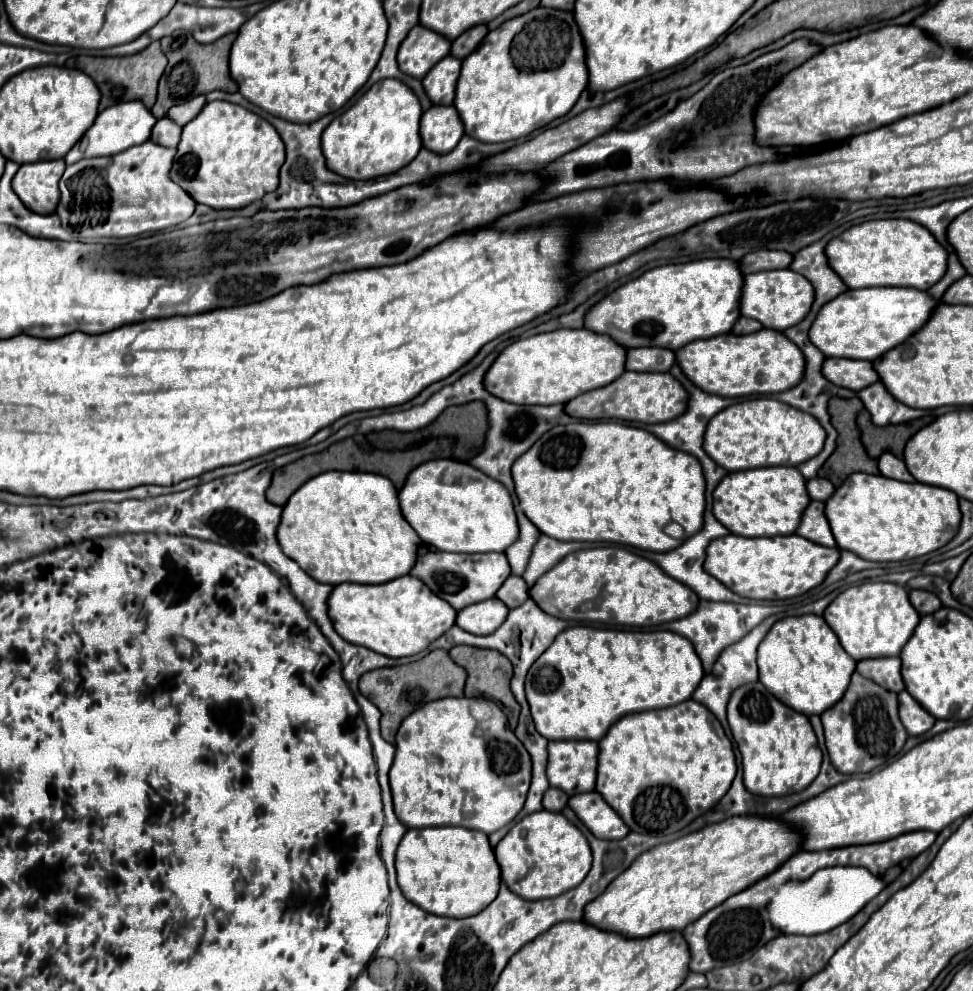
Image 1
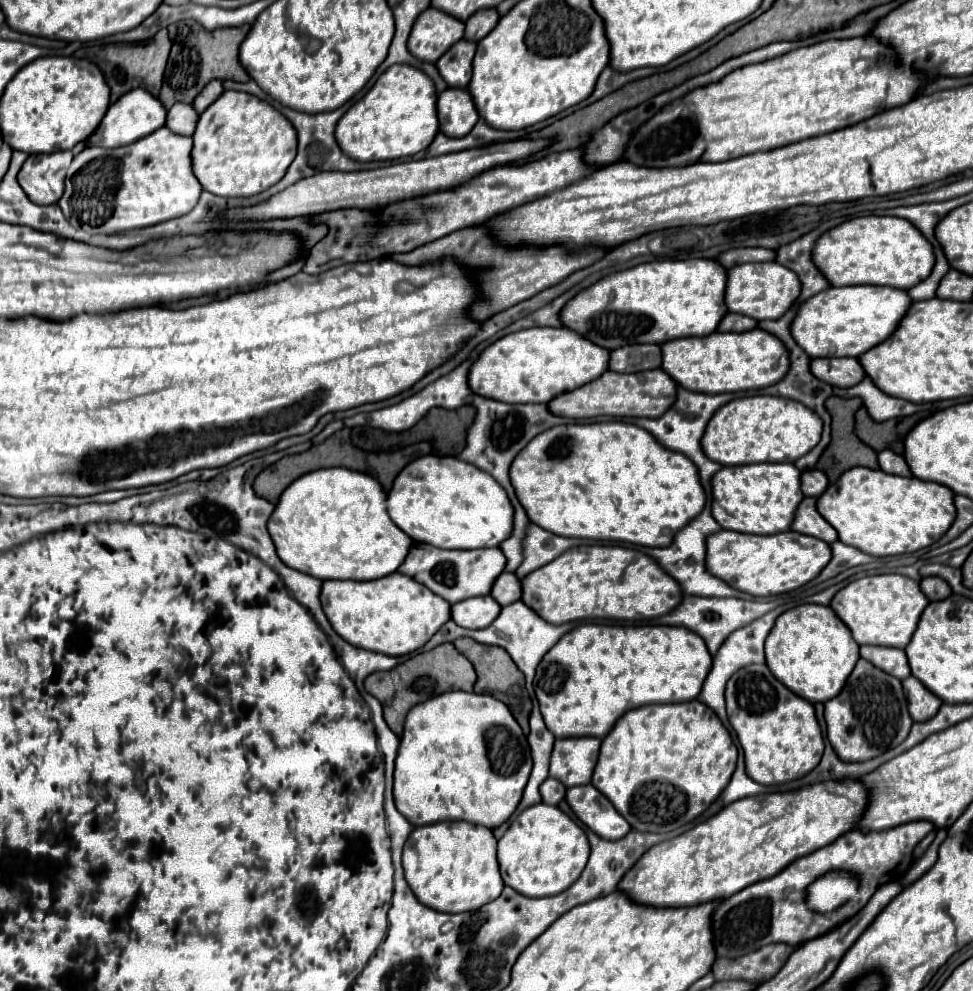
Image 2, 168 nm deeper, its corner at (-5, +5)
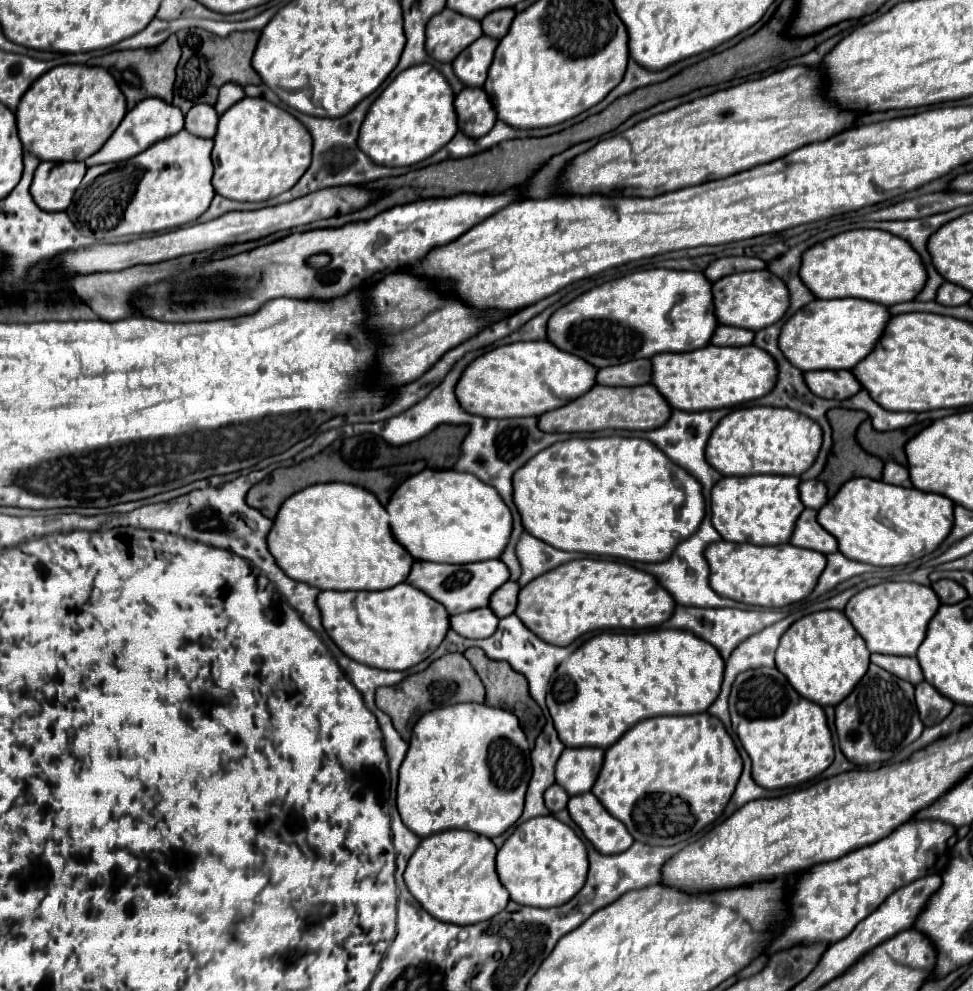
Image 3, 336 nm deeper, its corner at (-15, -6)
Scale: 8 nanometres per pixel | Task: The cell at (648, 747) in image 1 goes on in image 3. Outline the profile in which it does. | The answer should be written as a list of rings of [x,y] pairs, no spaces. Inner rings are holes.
[[[703,712],[691,716],[655,716],[629,728],[621,740],[605,750],[605,762],[591,792],[599,802],[621,820],[629,834],[643,844],[673,846],[699,834],[707,824],[715,822],[735,792],[741,776],[741,756],[723,728],[721,720]]]

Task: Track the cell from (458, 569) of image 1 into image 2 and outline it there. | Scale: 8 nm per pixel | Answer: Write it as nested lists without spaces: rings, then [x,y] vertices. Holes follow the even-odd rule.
[[[415,543],[399,567],[399,573],[413,577],[415,581],[429,587],[433,593],[445,597],[451,605],[477,597],[489,595],[493,581],[505,571],[505,555],[499,547],[495,549],[475,549],[475,551],[447,551],[431,545]]]

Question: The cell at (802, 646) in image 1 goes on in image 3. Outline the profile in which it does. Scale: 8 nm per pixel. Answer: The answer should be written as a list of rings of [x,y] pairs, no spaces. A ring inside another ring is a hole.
[[[821,610],[789,626],[781,636],[775,666],[803,698],[819,706],[837,706],[865,676],[869,668],[869,650],[841,610]]]

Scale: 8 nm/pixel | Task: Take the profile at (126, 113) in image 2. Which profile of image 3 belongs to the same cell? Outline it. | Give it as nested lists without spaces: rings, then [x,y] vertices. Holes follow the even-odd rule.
[[[145,98],[133,110],[129,110],[125,114],[123,122],[117,126],[117,130],[111,134],[111,138],[103,144],[103,148],[99,152],[89,156],[85,160],[85,164],[95,166],[95,164],[105,164],[105,162],[129,160],[131,156],[137,156],[139,152],[147,150],[151,144],[155,144],[167,136],[173,136],[179,130],[183,130],[183,114],[179,108],[175,108],[173,104],[167,104],[161,98]]]

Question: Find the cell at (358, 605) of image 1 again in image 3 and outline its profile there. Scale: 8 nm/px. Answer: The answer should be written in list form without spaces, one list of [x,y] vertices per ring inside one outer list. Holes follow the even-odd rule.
[[[407,582],[377,592],[319,592],[317,606],[325,632],[345,656],[383,670],[407,670],[423,662],[449,630],[447,610]]]

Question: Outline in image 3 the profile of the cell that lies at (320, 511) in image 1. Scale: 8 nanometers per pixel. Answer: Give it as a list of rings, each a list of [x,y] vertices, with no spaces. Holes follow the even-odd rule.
[[[331,482],[315,484],[303,488],[289,496],[279,508],[273,528],[267,536],[269,552],[273,554],[279,568],[293,580],[307,582],[319,590],[385,590],[393,588],[399,582],[405,582],[407,572],[411,570],[413,558],[395,544],[391,528],[387,524],[387,512],[379,500],[365,488]]]

